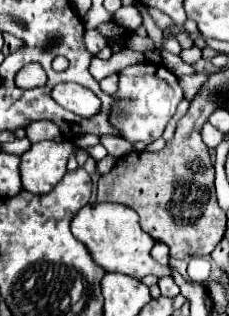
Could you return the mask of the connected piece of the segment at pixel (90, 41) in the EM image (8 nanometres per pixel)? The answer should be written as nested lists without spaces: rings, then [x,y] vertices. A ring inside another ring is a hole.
[[[88,29],[86,31],[86,47],[88,51],[92,51],[92,55],[100,49],[104,49],[108,43],[106,43],[106,37],[98,31],[98,29]]]

